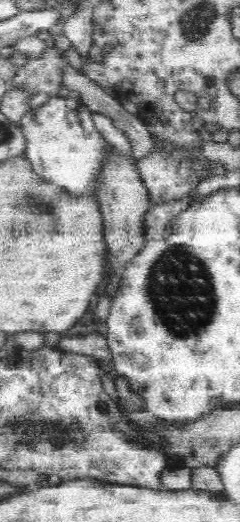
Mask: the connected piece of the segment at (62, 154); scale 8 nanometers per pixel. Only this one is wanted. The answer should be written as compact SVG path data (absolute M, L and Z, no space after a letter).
M53 95L36 109L30 109L20 121L25 136L23 156L45 181L73 192L94 191L93 173L105 155L107 142L93 125L91 112L81 101L72 102L66 95Z

